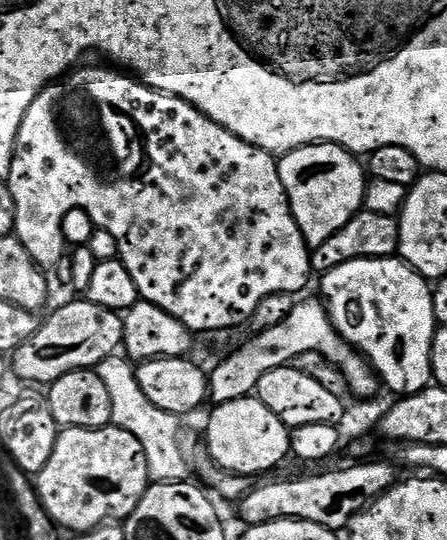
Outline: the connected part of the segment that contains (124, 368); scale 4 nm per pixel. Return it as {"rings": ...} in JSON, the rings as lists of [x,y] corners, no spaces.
{"rings":[[[116,354],[105,358],[97,369],[101,382],[109,389],[109,399],[113,401],[113,418],[111,424],[121,430],[129,430],[133,438],[141,442],[145,450],[146,462],[152,481],[157,484],[181,484],[193,472],[193,464],[187,461],[187,452],[183,449],[183,428],[180,417],[169,414],[165,410],[157,410],[149,398],[145,398],[145,390],[141,390],[141,382],[137,382],[136,365],[126,355]]]}

